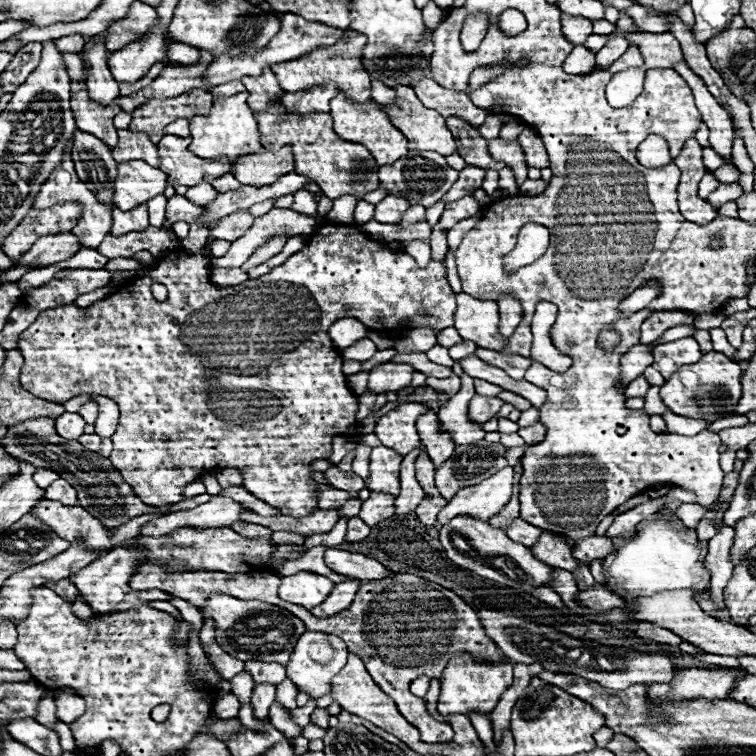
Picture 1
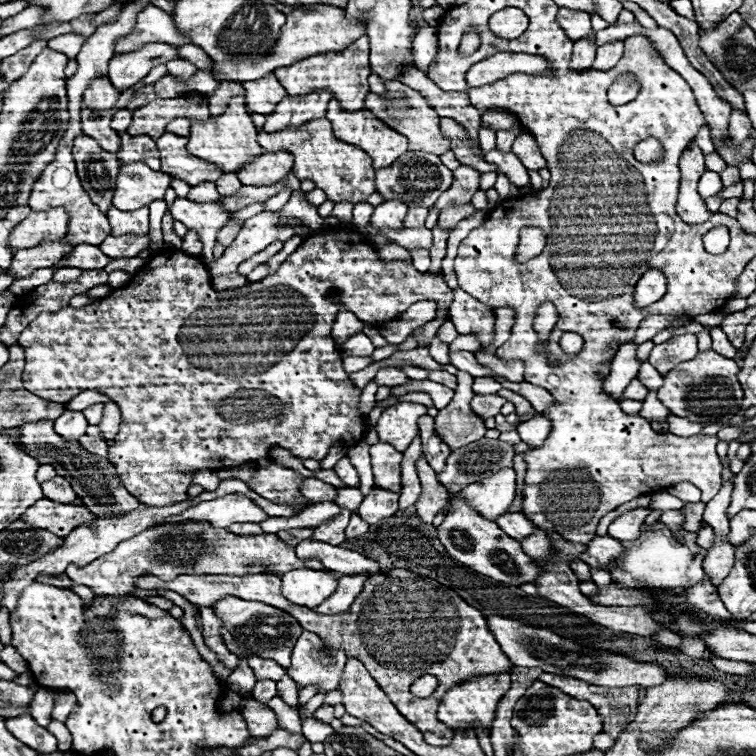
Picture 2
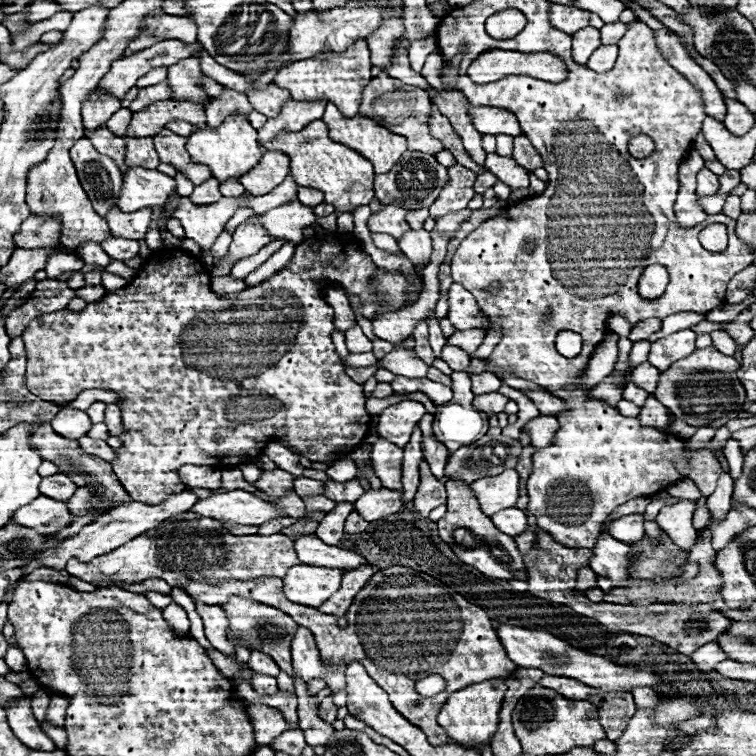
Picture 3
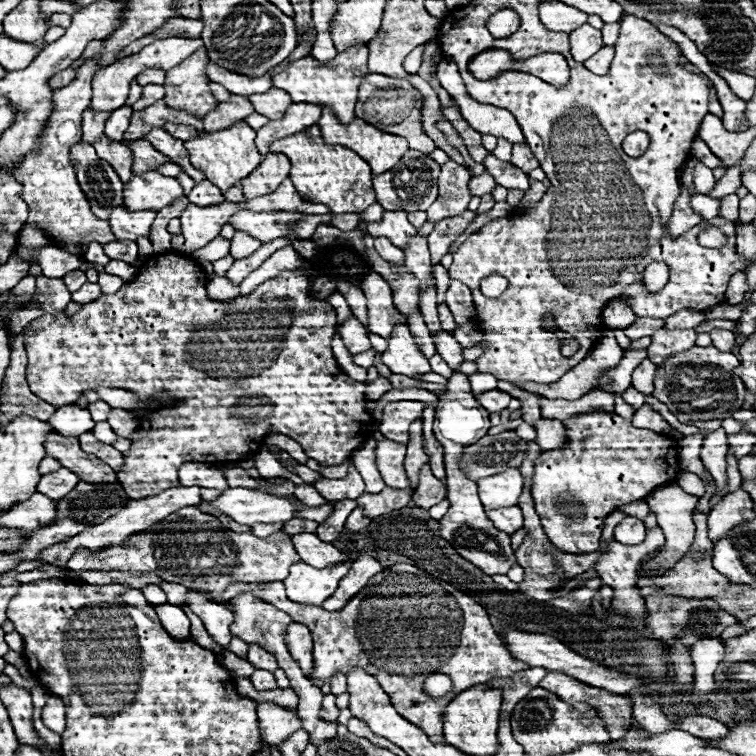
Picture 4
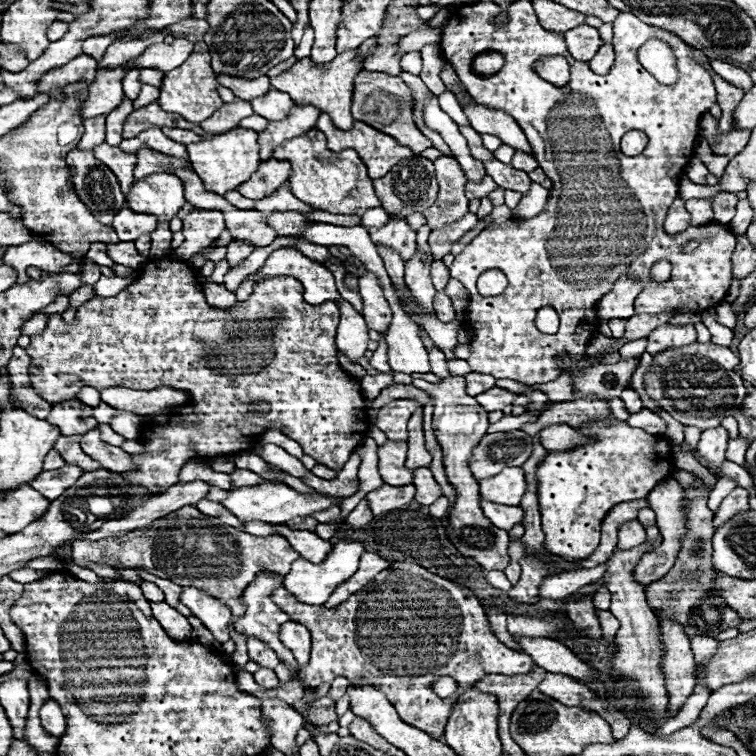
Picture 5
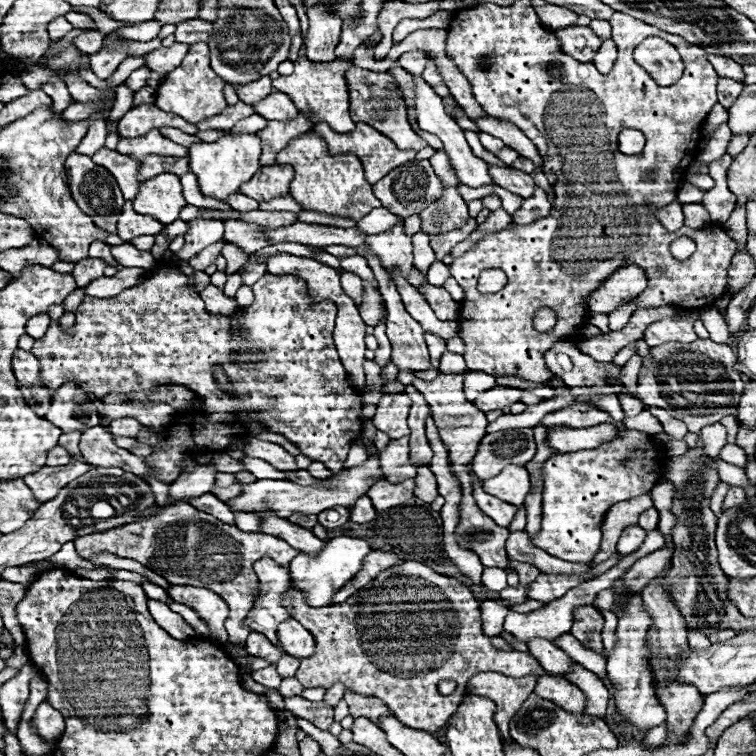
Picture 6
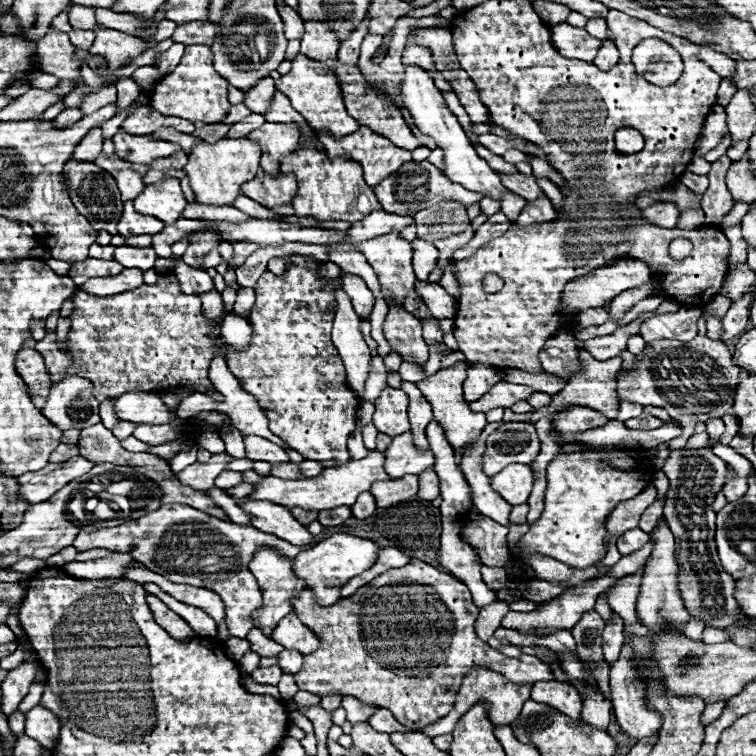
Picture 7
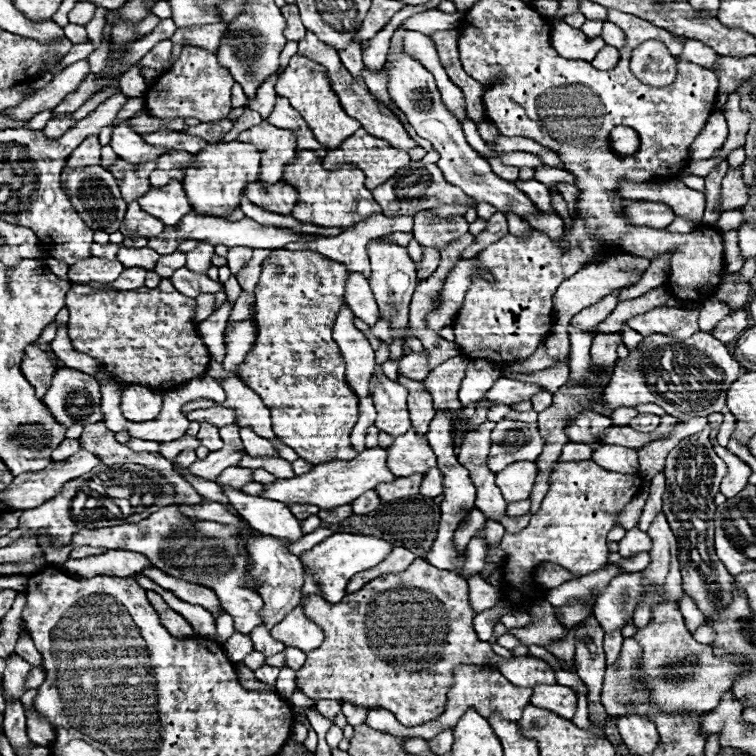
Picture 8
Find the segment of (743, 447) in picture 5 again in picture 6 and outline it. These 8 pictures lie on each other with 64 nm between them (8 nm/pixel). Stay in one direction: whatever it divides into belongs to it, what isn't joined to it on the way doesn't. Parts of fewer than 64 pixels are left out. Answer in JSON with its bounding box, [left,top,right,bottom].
[718,444,748,468]

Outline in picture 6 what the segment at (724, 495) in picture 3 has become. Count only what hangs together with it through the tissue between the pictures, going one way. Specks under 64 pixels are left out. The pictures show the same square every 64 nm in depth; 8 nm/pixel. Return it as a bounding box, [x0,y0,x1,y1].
[700,422,726,458]

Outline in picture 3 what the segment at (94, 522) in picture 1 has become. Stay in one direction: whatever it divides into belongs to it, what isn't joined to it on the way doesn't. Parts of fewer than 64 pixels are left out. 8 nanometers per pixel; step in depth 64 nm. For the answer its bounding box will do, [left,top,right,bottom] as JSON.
[10,496,70,534]

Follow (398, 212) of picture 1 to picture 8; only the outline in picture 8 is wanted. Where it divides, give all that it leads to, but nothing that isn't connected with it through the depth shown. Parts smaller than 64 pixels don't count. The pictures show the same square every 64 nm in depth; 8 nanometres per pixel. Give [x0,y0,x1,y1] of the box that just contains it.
[368,240,418,358]

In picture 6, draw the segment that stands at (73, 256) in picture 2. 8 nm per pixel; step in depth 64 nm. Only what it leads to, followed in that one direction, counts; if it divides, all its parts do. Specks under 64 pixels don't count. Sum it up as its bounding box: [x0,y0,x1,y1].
[90,242,116,264]

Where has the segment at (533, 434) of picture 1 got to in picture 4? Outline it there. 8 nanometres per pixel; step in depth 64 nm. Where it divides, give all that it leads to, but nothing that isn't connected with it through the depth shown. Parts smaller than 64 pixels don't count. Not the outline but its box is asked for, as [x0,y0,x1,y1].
[534,418,564,450]

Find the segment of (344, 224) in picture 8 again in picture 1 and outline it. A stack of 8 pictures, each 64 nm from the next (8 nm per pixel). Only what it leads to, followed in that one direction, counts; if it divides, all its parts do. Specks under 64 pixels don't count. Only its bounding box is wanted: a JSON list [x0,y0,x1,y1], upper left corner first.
[256,100,378,200]

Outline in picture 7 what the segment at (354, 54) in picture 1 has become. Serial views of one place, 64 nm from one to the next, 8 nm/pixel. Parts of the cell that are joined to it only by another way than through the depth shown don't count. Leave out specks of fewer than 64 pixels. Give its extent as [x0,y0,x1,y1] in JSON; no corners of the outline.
[276,54,360,138]

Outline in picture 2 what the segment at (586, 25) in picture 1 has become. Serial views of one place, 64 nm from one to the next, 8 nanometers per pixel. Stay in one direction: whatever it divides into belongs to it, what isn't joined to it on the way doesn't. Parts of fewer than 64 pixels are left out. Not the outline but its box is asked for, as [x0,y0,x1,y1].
[556,8,592,40]

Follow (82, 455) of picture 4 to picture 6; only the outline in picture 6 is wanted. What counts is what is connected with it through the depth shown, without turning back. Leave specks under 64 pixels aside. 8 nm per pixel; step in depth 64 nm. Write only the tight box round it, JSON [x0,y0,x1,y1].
[60,432,84,460]

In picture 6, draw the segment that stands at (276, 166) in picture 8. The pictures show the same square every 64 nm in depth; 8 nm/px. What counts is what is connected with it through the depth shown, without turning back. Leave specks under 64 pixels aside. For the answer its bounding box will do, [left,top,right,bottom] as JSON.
[256,114,312,166]

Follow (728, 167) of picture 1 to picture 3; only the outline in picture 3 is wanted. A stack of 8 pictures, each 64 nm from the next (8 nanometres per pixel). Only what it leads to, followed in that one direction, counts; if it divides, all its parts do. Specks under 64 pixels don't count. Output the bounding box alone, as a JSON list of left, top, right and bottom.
[718,170,740,194]

